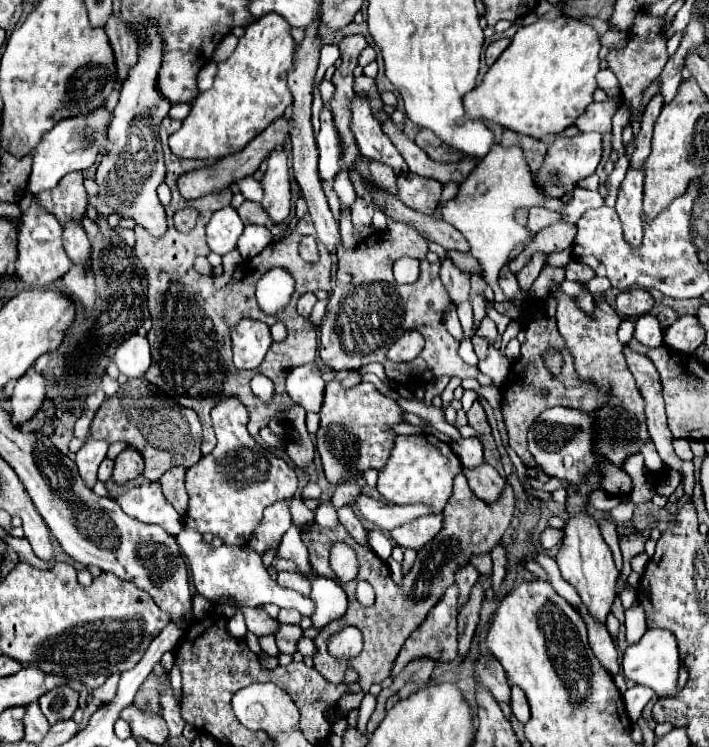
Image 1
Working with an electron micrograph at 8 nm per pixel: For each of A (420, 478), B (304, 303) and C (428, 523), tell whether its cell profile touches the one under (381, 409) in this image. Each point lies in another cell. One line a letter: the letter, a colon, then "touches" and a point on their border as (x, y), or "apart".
A: touches (389, 455)
B: apart
C: apart

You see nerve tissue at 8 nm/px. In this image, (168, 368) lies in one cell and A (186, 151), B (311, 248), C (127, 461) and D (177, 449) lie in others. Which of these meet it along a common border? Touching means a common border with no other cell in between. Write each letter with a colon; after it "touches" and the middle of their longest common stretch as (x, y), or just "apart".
A: touches (188, 158)
B: touches (300, 254)
C: apart
D: touches (180, 405)

